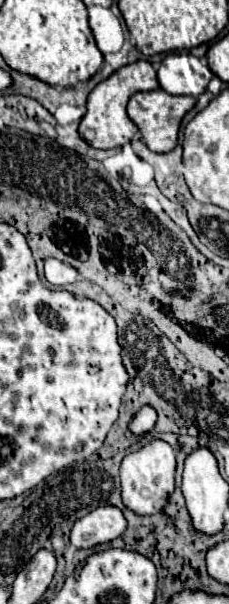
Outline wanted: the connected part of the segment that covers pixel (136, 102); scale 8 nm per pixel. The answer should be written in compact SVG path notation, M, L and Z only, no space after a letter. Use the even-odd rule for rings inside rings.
M162 88L152 90L152 92L138 92L130 98L128 102L128 116L132 122L138 126L146 146L152 152L170 152L178 144L178 130L180 130L180 120L184 118L186 112L190 112L196 104L194 96L174 96L166 94Z

